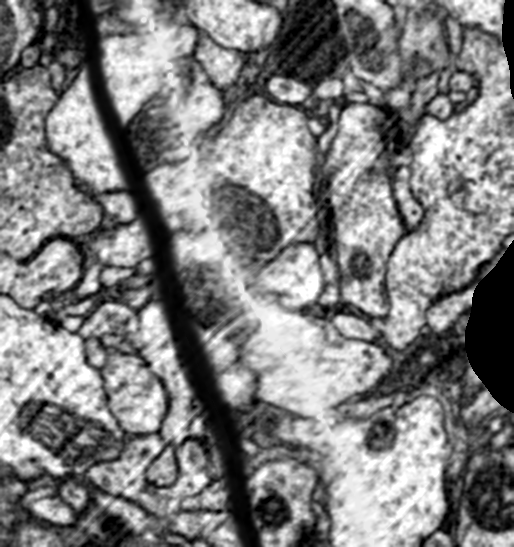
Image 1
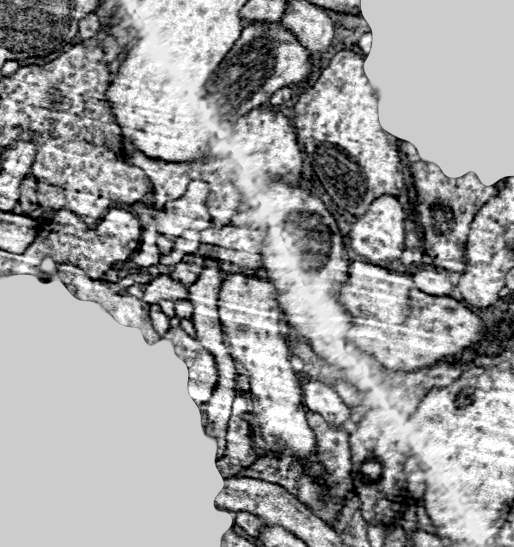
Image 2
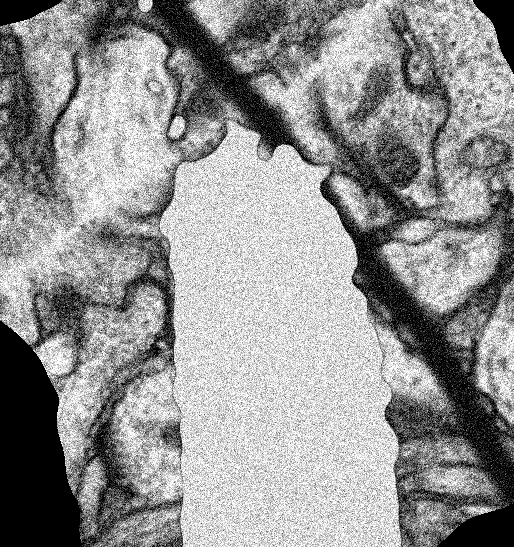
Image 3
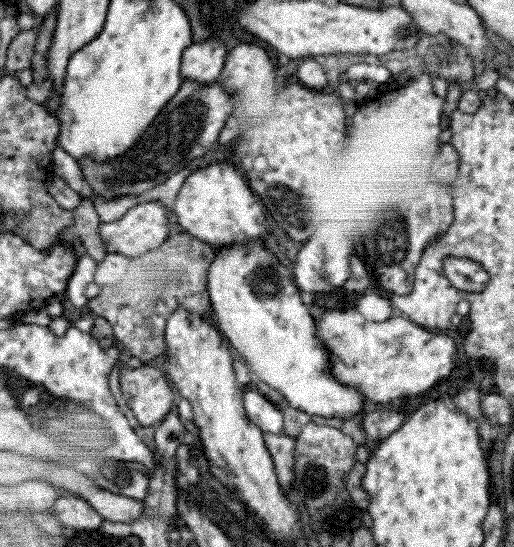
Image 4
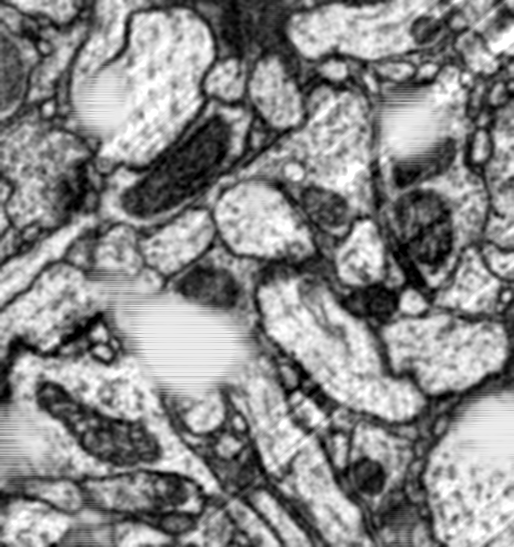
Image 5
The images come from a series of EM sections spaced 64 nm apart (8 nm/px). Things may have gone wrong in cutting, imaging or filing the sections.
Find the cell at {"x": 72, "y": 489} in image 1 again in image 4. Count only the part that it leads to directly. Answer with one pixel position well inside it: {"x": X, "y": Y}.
{"x": 73, "y": 513}

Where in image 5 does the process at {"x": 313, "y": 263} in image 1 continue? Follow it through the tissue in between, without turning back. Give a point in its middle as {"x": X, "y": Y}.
{"x": 359, "y": 261}

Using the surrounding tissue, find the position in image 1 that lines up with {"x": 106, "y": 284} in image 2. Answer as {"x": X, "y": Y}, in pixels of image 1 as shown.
{"x": 37, "y": 317}

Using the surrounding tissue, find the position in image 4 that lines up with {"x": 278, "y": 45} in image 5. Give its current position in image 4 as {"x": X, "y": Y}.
{"x": 254, "y": 38}

